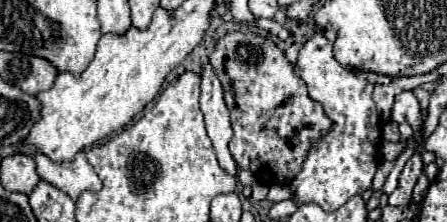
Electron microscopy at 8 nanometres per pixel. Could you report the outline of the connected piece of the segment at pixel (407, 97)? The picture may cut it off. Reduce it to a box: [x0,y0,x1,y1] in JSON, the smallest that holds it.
[391,92,423,132]

